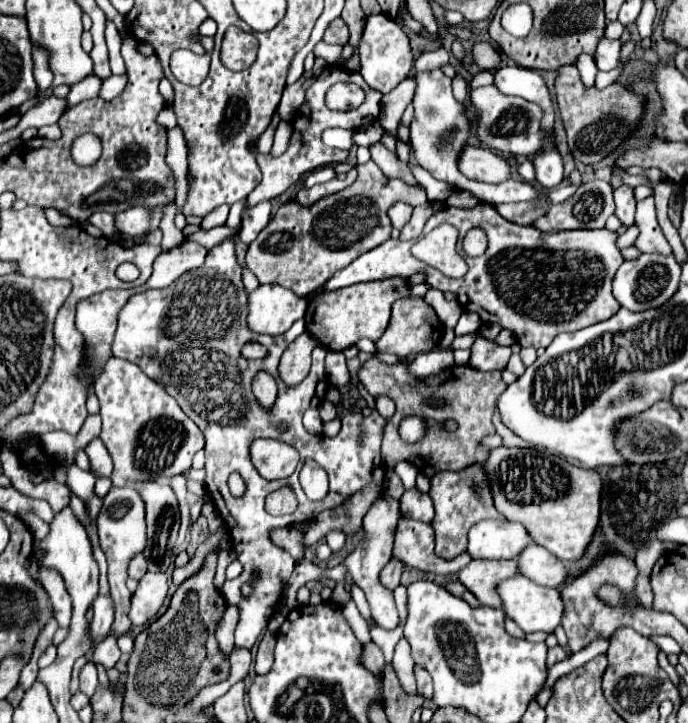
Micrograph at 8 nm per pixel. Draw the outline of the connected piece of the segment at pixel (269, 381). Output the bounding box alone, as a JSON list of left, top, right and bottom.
[253,373,278,409]

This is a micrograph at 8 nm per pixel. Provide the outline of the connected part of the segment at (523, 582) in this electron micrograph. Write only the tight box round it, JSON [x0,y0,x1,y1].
[497,575,563,633]

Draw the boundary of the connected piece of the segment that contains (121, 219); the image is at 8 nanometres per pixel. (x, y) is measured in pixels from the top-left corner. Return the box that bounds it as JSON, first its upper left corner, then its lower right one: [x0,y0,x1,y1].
[115,207,153,235]

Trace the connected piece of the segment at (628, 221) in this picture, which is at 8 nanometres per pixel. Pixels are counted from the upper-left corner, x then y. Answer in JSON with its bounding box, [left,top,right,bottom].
[615,185,635,227]

